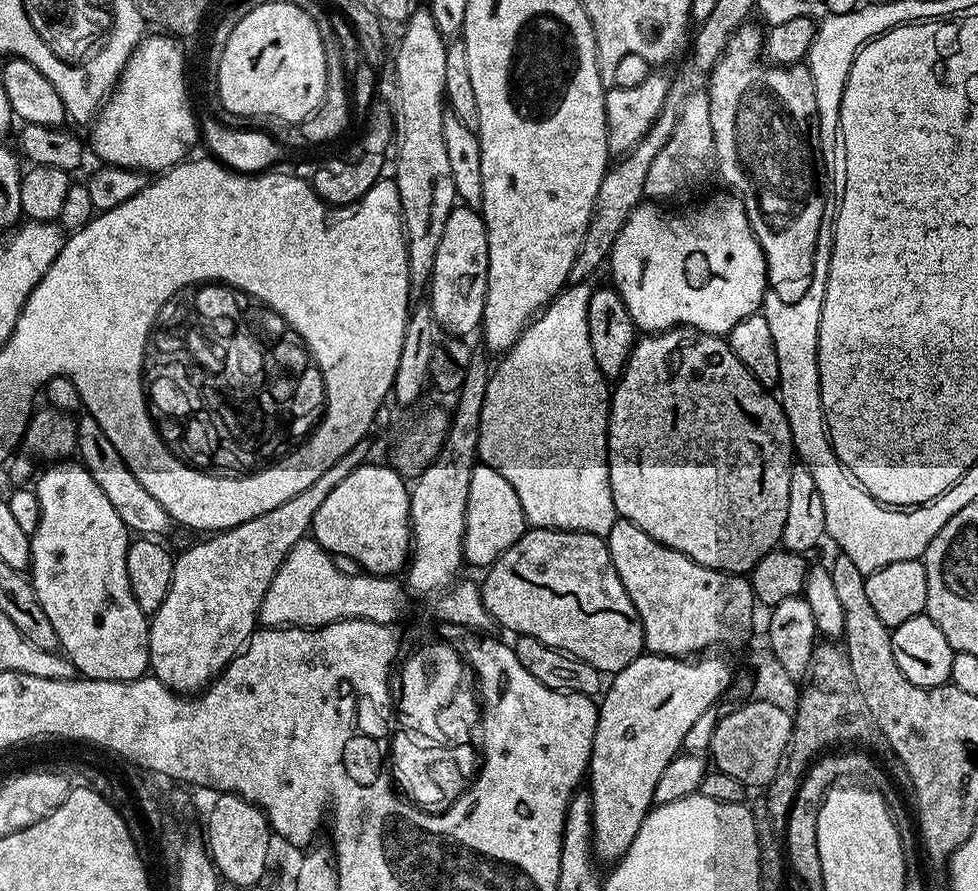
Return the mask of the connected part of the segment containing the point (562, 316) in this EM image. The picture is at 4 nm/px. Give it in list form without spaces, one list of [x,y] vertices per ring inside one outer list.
[[[572,284],[556,295],[555,300],[524,329],[520,340],[503,357],[500,365],[495,365],[494,371],[488,378],[488,389],[482,406],[482,422],[480,423],[480,437],[478,438],[478,456],[483,463],[488,464],[510,486],[514,486],[514,494],[518,494],[518,502],[522,502],[525,521],[534,528],[553,528],[567,532],[589,532],[595,536],[607,537],[608,531],[614,526],[618,518],[614,498],[610,490],[610,474],[608,473],[608,405],[610,403],[610,384],[598,370],[598,362],[594,362],[594,350],[590,350],[590,326],[588,325],[588,311],[593,285]]]

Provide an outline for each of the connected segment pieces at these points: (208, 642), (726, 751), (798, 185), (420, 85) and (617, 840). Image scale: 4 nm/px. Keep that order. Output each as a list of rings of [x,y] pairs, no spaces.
[[[367,443],[355,444],[345,456],[340,458],[330,470],[326,470],[318,478],[318,482],[310,482],[302,494],[282,502],[282,506],[274,506],[274,510],[266,510],[266,514],[258,514],[258,518],[250,518],[250,522],[242,522],[233,528],[225,528],[223,532],[209,535],[201,544],[185,550],[172,561],[172,581],[170,590],[157,612],[151,613],[148,625],[148,663],[151,675],[161,680],[168,688],[181,694],[196,694],[208,687],[230,661],[251,640],[253,632],[258,628],[260,603],[286,554],[309,535],[314,514],[318,514],[318,506],[326,502],[330,490],[342,482],[342,478],[350,475],[355,468],[369,459]]]
[[[749,699],[749,704],[736,708],[733,712],[725,711],[716,723],[714,738],[710,749],[710,760],[715,771],[725,772],[744,785],[771,785],[776,773],[781,771],[782,761],[790,748],[792,739],[793,717],[769,702]]]
[[[745,22],[729,39],[720,60],[713,66],[707,77],[706,91],[710,98],[710,126],[714,126],[714,150],[716,151],[716,163],[718,165],[718,176],[721,176],[729,184],[731,195],[737,196],[746,210],[746,218],[750,222],[752,232],[756,240],[762,246],[766,258],[766,270],[768,271],[768,287],[782,302],[798,302],[806,290],[810,290],[812,271],[814,270],[814,258],[816,257],[816,243],[822,235],[820,223],[824,220],[824,148],[820,145],[820,111],[818,110],[818,98],[814,90],[814,78],[810,70],[803,63],[781,66],[776,63],[766,62],[762,55],[765,37],[762,32]]]
[[[417,7],[408,17],[409,20],[404,24],[404,33],[400,36],[400,45],[394,48],[394,60],[396,56],[396,100],[394,99],[395,117],[396,117],[396,134],[395,139],[400,140],[400,149],[396,152],[396,173],[394,179],[398,190],[400,191],[400,201],[402,202],[402,214],[404,215],[404,239],[408,241],[408,265],[410,266],[410,282],[413,289],[427,289],[432,279],[432,267],[434,258],[438,255],[438,245],[442,243],[442,233],[446,231],[446,218],[450,218],[452,209],[457,207],[458,197],[454,178],[450,178],[450,158],[446,158],[446,142],[444,141],[444,117],[446,115],[446,101],[444,99],[444,87],[446,86],[446,50],[448,44],[444,33],[438,30],[434,22],[431,11],[427,7]]]
[[[642,654],[611,677],[612,689],[598,704],[600,717],[586,776],[592,797],[592,850],[597,861],[616,862],[628,853],[642,822],[654,807],[654,786],[658,786],[662,770],[681,754],[690,726],[694,726],[694,722],[698,722],[698,718],[702,718],[702,714],[706,714],[706,710],[713,707],[716,699],[731,686],[732,668],[716,655],[720,654],[704,654],[695,660]]]

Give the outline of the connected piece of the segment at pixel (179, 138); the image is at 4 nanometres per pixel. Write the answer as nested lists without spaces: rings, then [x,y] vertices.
[[[145,35],[137,44],[120,81],[95,117],[92,148],[105,165],[160,174],[181,163],[196,140],[198,144],[198,116],[196,120],[188,105],[188,84],[184,81],[184,52],[171,35],[159,35]]]

